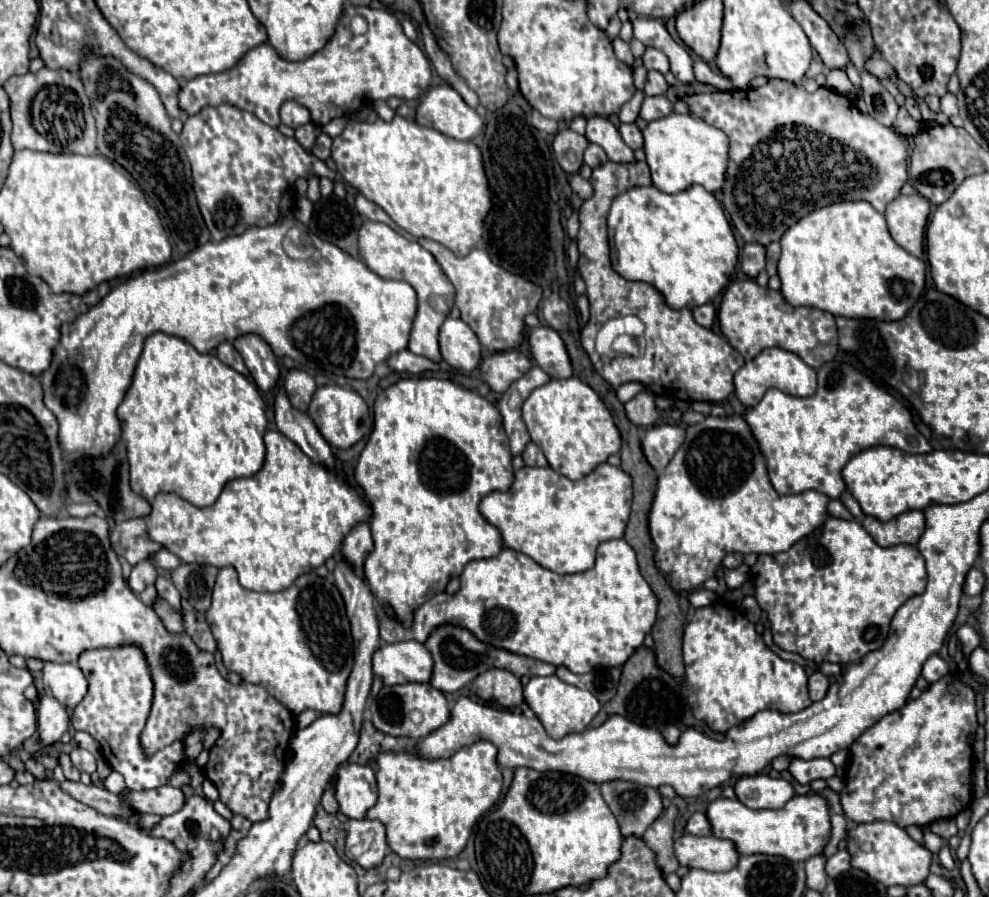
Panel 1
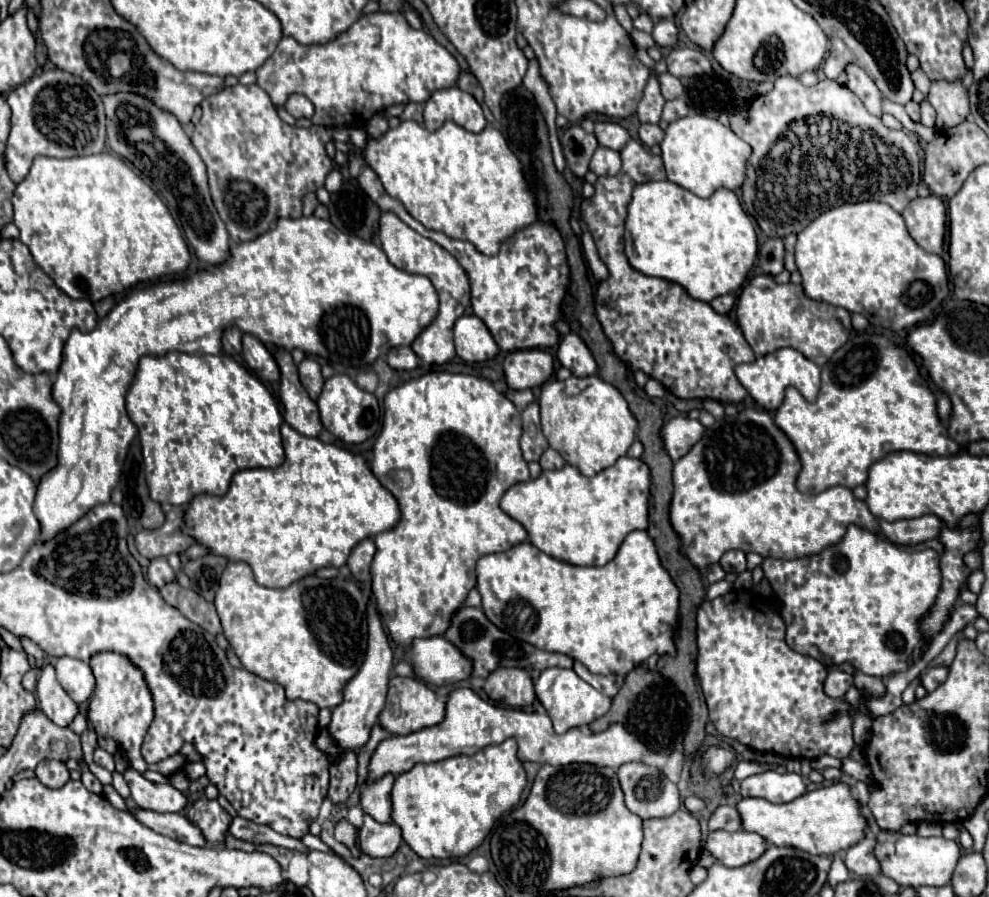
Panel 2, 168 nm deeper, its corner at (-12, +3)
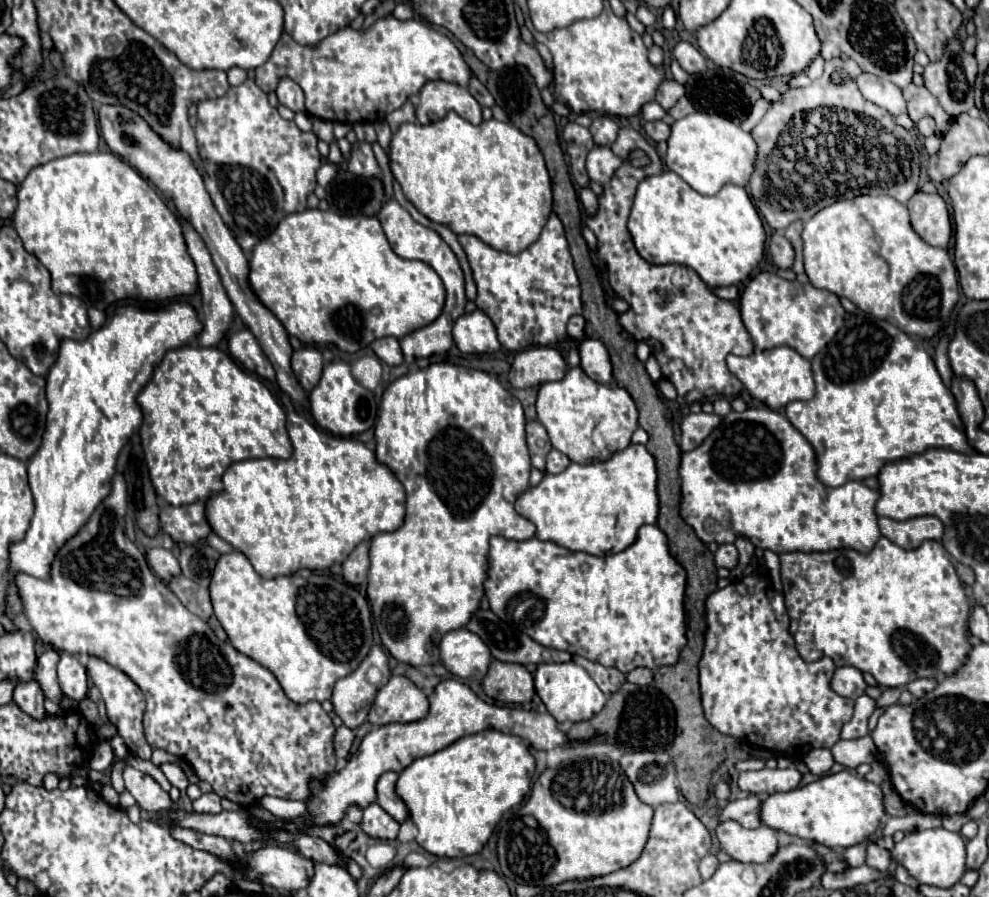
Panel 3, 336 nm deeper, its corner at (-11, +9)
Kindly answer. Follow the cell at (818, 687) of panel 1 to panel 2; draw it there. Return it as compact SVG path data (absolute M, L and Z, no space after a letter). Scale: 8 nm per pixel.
M831 670L825 680L825 694L831 698L843 698L847 688L853 684L853 676L841 670Z

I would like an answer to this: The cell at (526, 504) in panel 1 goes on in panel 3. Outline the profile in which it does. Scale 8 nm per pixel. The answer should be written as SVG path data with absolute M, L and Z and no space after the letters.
M630 444L618 450L606 462L576 464L572 462L560 474L546 474L536 488L528 488L516 500L516 512L528 518L536 526L536 538L554 542L568 550L586 552L592 556L610 556L626 550L634 544L640 526L656 524L658 520L658 496L656 496L656 462L644 444Z

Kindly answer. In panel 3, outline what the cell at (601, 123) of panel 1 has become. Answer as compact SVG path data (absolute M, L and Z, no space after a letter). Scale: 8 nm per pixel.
M598 116L594 118L590 132L598 146L612 146L612 142L618 136L618 124L610 116Z

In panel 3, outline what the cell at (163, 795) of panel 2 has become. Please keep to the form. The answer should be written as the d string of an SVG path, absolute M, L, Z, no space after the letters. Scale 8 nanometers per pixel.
M126 766L124 768L124 782L126 782L126 790L134 796L134 800L138 802L138 806L146 812L166 812L172 808L172 800L168 796L168 792L164 792L158 782L154 778L150 778L148 774Z

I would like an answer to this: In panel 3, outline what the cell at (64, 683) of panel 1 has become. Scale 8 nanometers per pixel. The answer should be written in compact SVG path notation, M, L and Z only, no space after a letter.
M62 652L60 662L58 662L58 682L60 688L66 696L72 700L80 702L86 692L88 692L88 678L86 678L86 668L78 662L76 656Z

